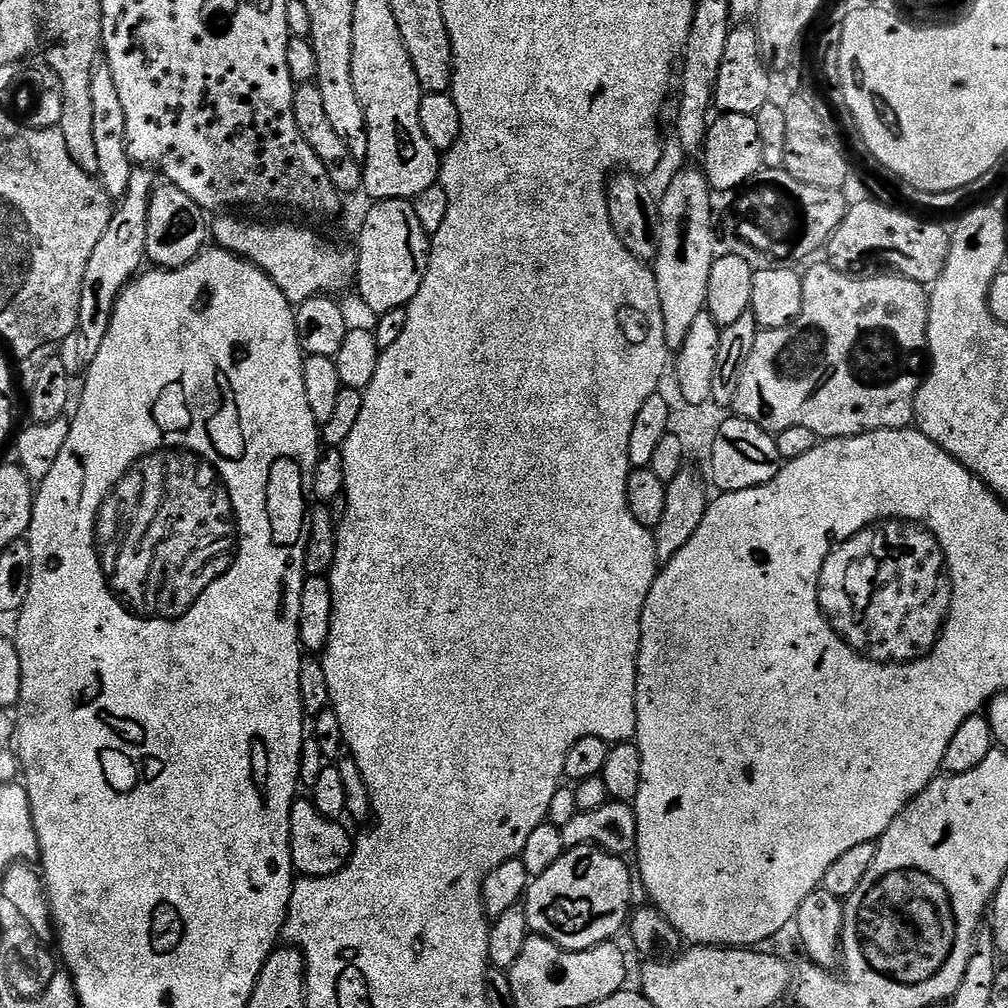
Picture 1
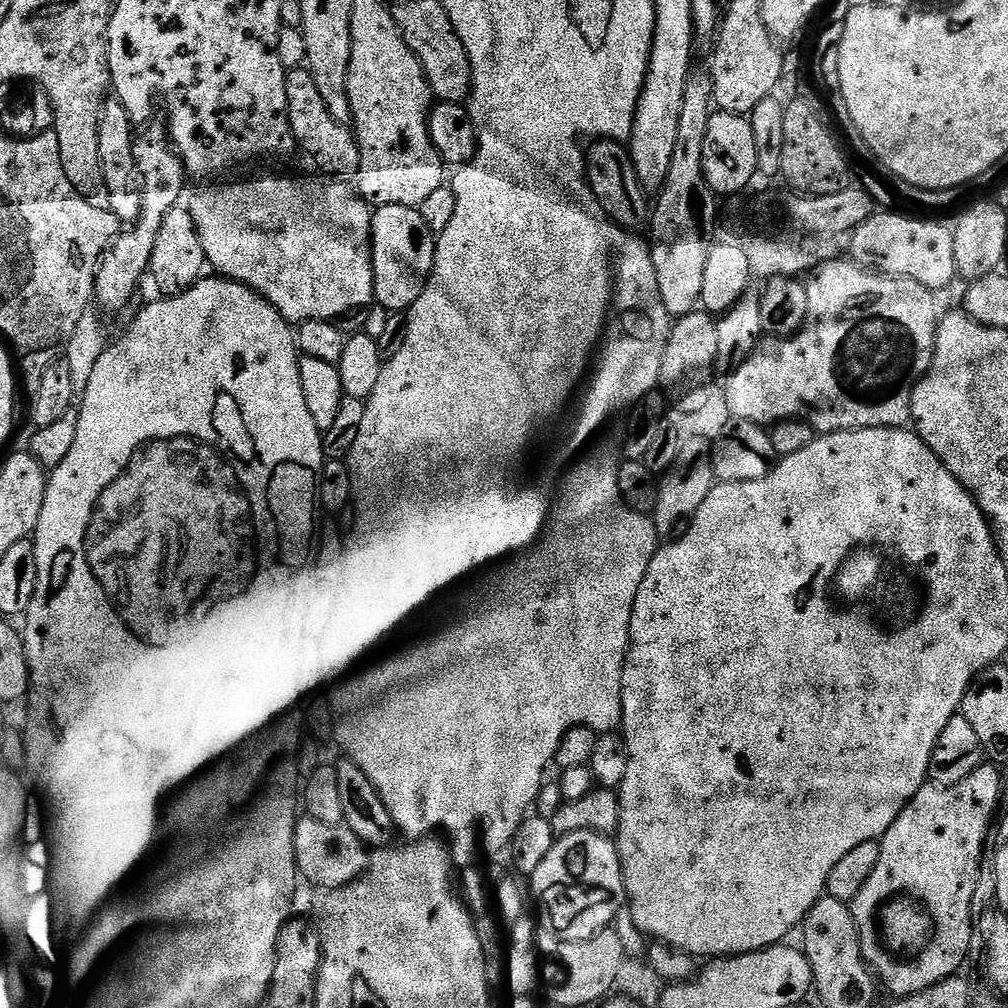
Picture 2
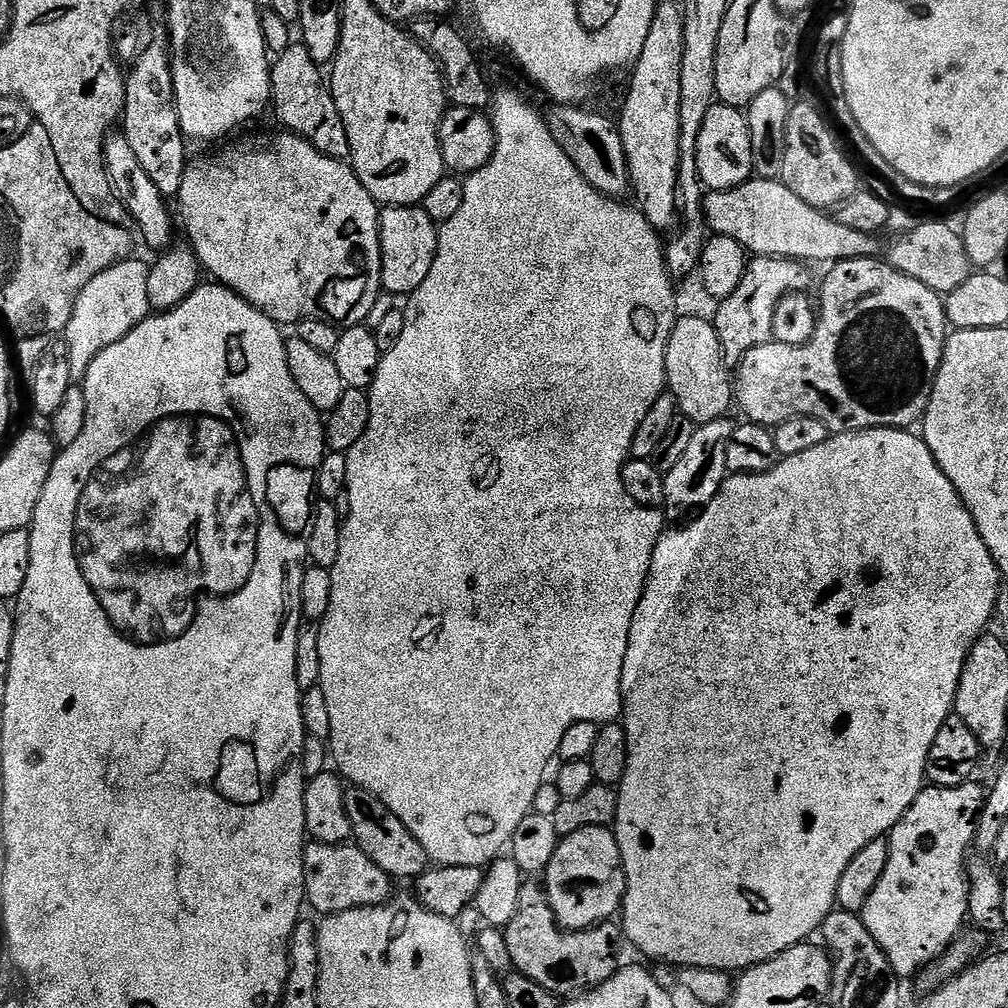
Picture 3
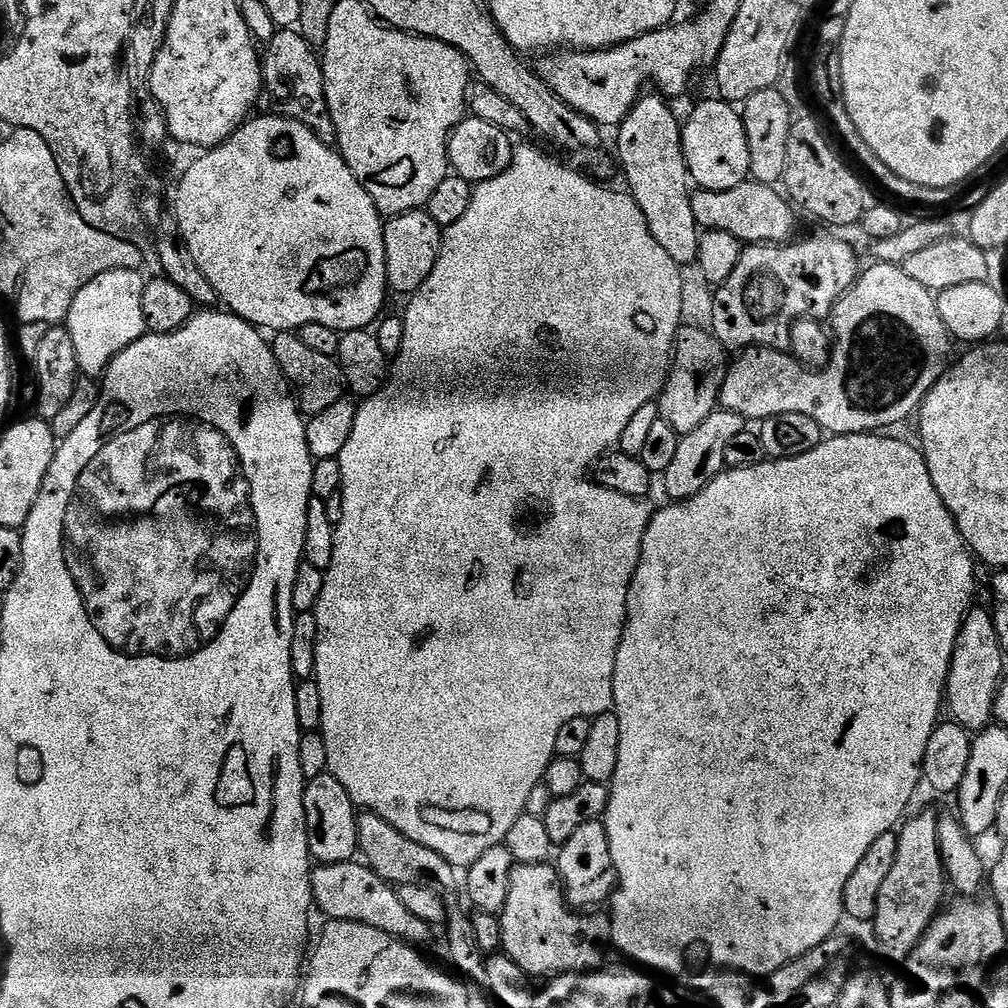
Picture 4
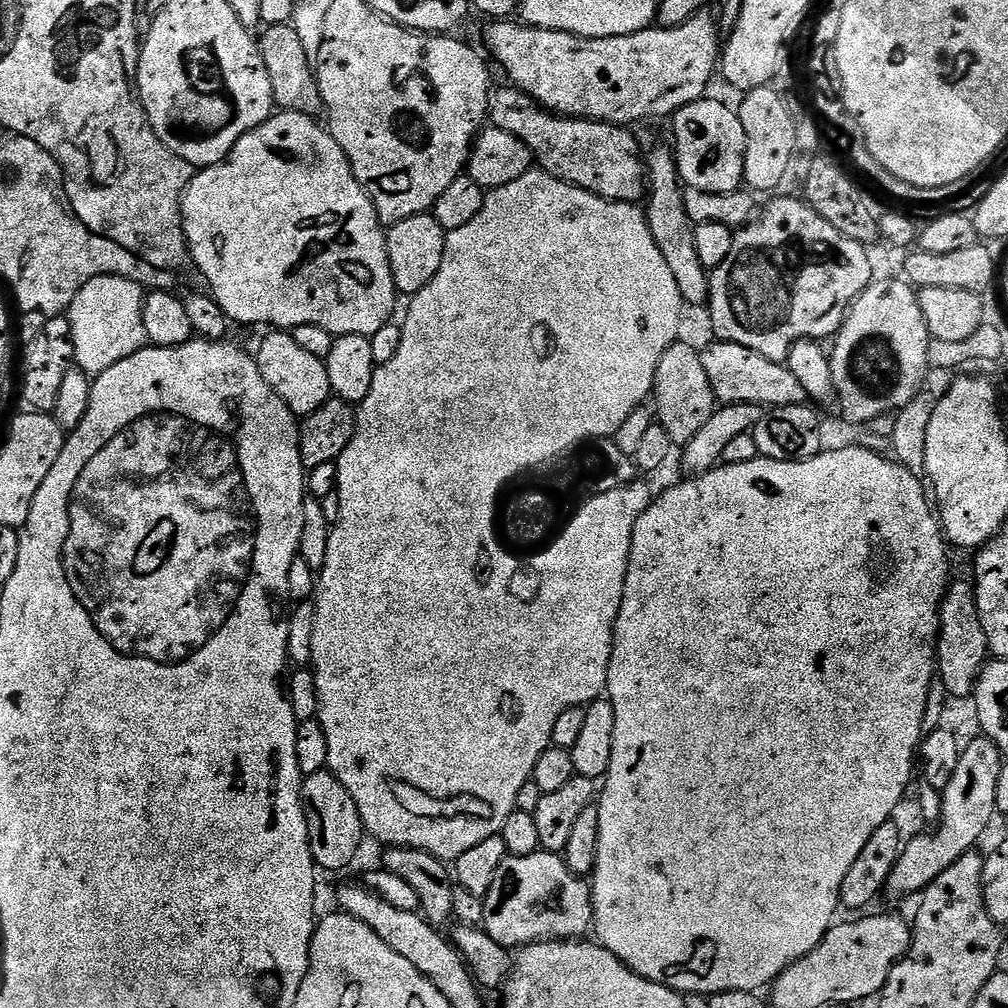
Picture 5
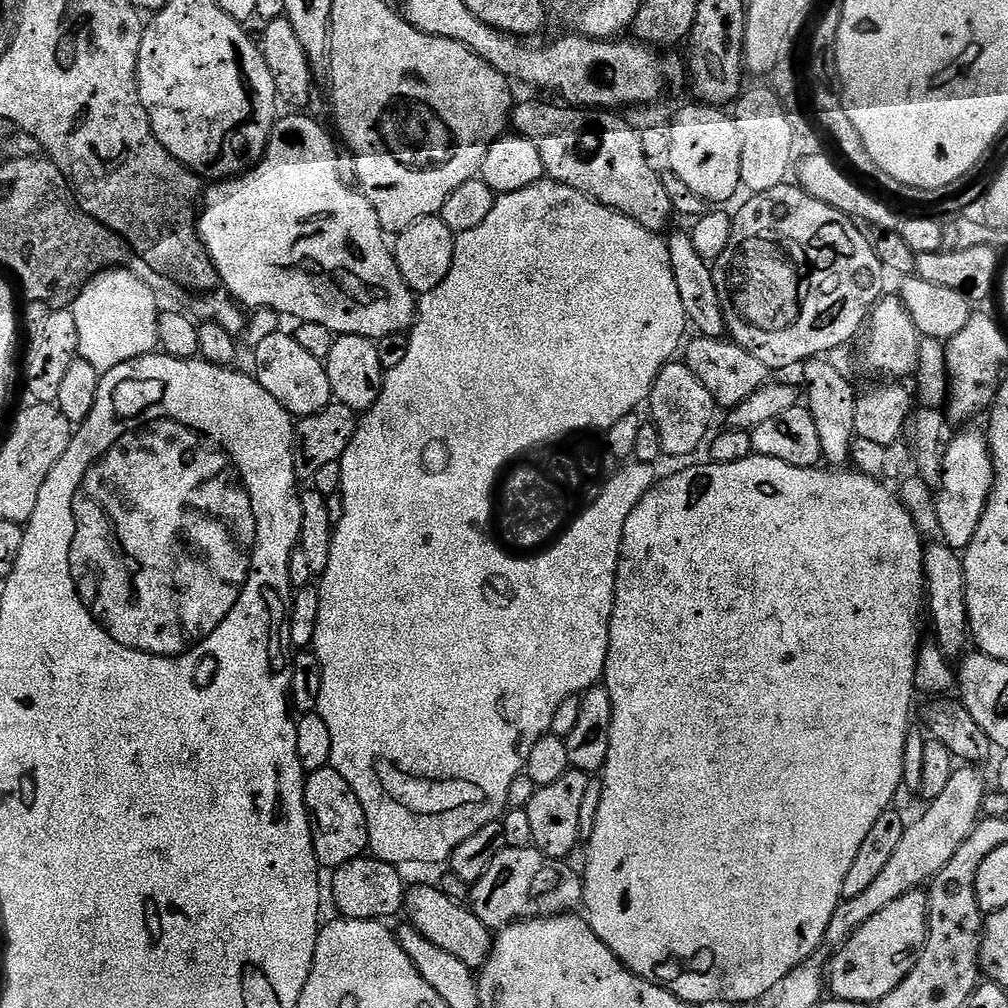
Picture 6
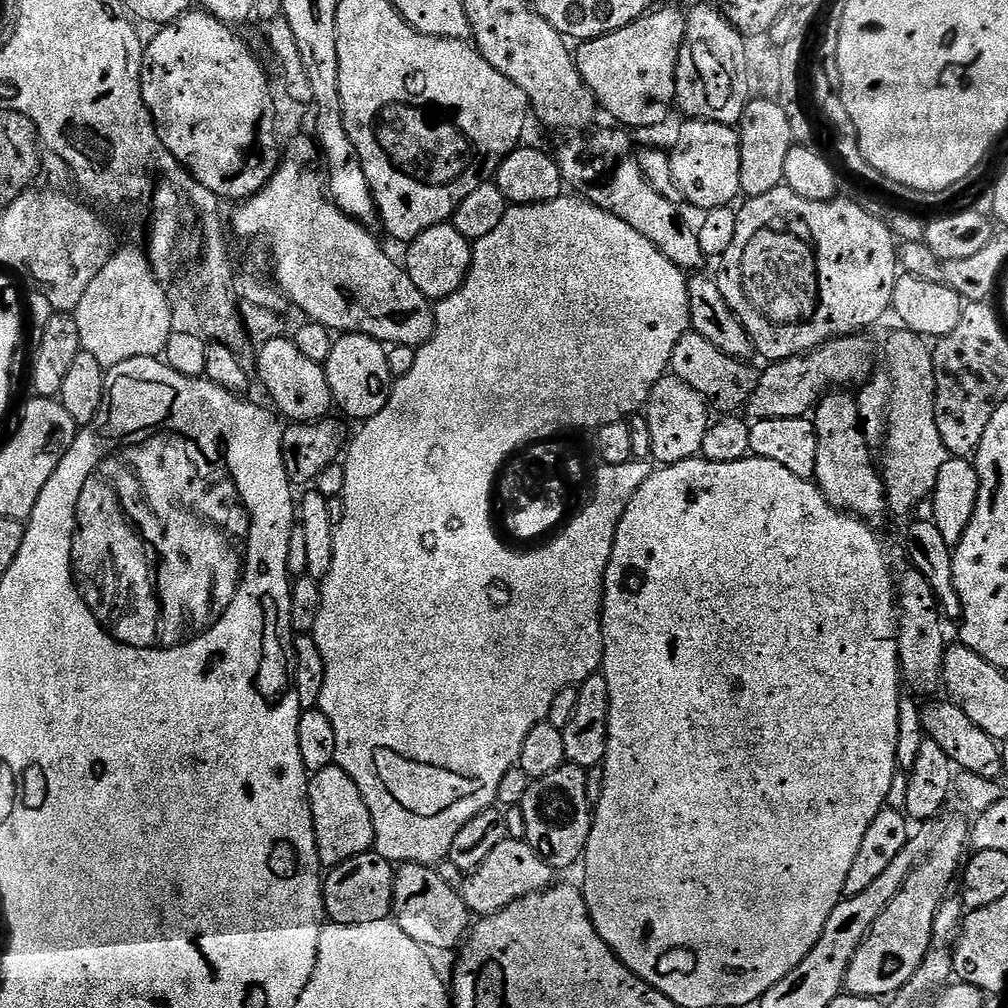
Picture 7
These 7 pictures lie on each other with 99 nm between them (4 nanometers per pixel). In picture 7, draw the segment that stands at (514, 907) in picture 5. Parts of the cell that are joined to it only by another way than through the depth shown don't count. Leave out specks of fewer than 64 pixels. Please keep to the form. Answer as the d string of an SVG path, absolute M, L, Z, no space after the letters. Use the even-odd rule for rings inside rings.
M506 839L498 842L494 850L490 850L486 862L479 864L473 872L464 877L464 884L458 889L460 897L466 902L469 913L477 917L493 916L498 910L513 904L518 898L541 892L553 883L554 869L547 864L525 839Z

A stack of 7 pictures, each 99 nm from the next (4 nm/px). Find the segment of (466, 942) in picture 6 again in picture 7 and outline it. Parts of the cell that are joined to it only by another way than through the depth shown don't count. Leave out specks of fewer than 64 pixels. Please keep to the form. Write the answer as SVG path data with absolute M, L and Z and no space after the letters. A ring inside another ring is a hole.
M402 864L395 874L391 919L426 949L437 948L440 952L459 949L470 931L470 913L459 891L446 886L435 867L426 864Z

